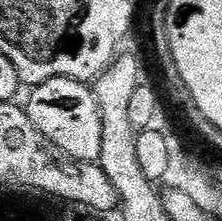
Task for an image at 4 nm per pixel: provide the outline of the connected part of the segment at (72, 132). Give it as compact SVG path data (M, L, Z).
M52 77L31 91L34 92L30 100L25 100L24 106L34 128L68 157L85 163L98 163L102 126L93 90L78 79Z

